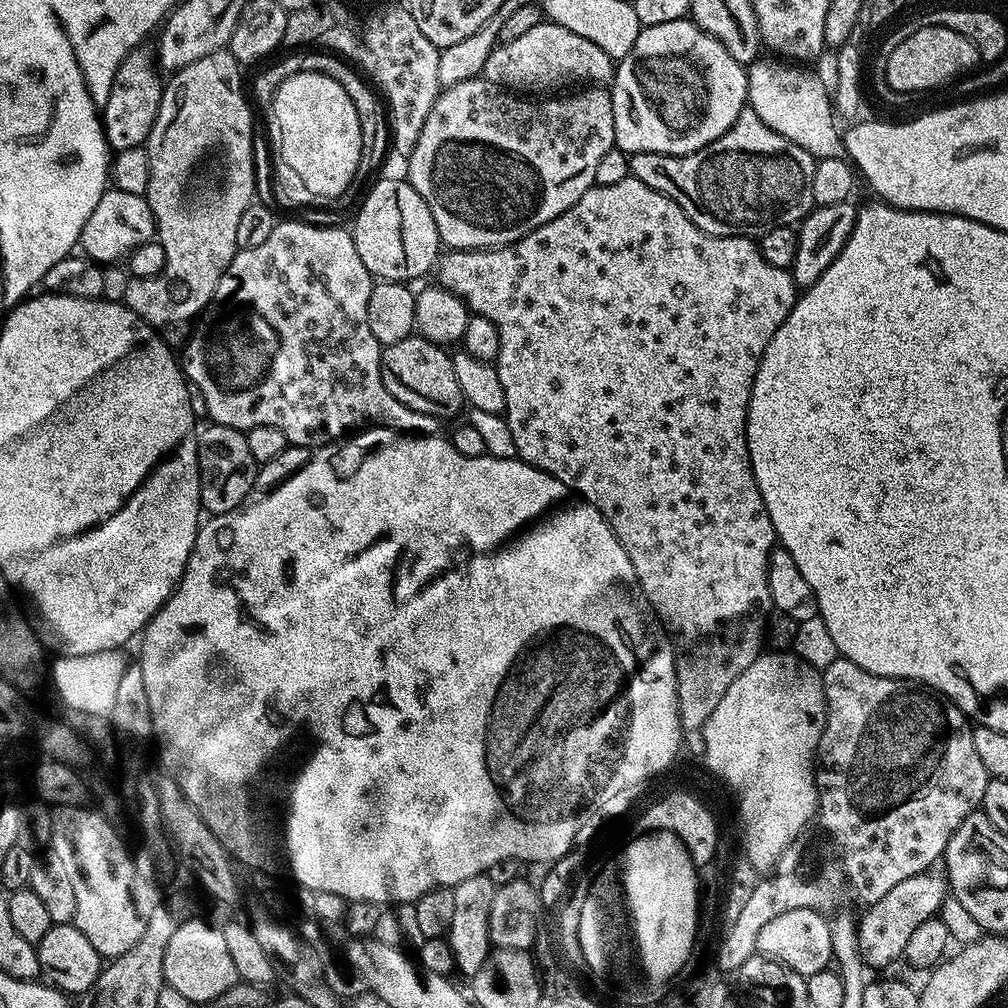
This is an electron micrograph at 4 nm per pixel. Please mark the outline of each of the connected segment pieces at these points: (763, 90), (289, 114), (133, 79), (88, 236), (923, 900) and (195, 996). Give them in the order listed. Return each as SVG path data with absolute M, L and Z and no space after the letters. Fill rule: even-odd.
M773 60L774 62L753 61L748 68L748 104L753 108L753 115L770 126L776 133L802 146L813 159L836 159L844 158L846 149L844 139L840 130L837 130L834 122L836 112L832 101L831 93L820 82L820 78L811 69L804 70L802 66L797 66L788 62Z
M293 71L291 75L274 88L270 105L272 144L277 158L300 179L300 184L284 184L280 192L292 204L336 200L362 168L366 132L360 114L344 87L334 82L334 78L321 72Z
M148 46L133 48L120 63L108 100L102 109L104 136L113 153L119 154L131 148L147 145L150 130L158 118L160 100L164 97L159 74L161 75L154 59L153 49L151 52Z
M105 190L98 206L94 206L94 214L90 214L82 230L79 247L84 248L85 254L83 255L89 261L116 260L120 255L123 257L125 254L131 254L143 248L145 244L153 243L157 232L156 213L152 211L143 195L119 190Z
M911 876L891 888L881 900L863 911L864 917L856 928L856 944L860 947L861 958L870 967L882 968L891 960L903 957L906 942L910 942L910 934L914 934L914 930L922 923L921 916L937 899L941 885L936 879L917 880L915 876Z
M189 918L178 926L166 946L164 978L167 987L178 990L178 994L193 1005L204 1004L207 1000L219 1001L225 992L236 987L238 977L234 959L221 929L196 918Z

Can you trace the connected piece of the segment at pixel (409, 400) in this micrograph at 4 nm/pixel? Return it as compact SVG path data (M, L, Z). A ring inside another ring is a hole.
M419 334L402 338L402 342L387 345L380 354L382 382L398 402L410 410L427 416L452 416L465 403L460 393L458 378L454 374L452 356L441 345L431 344Z

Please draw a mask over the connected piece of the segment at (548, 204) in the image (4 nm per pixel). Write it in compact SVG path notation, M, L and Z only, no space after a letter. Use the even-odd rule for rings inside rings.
M475 78L445 87L439 93L425 118L425 125L422 126L416 143L411 145L407 153L406 179L427 202L440 239L449 249L501 248L503 244L512 244L526 231L525 225L519 224L520 208L524 212L532 212L536 208L535 223L545 224L547 220L562 214L586 189L593 187L596 171L592 168L584 168L588 176L576 176L576 184L560 184L560 180L568 180L572 172L548 172L548 164L564 160L564 148L568 148L568 160L600 160L602 154L609 152L615 145L614 116L608 116L608 108L612 105L611 91L604 86L584 87L588 88L572 92L569 96L527 100L524 97L527 95L505 90L493 80ZM528 164L544 168L544 172L540 172L540 180L544 180L544 190L550 190L552 196L540 194L535 200L532 197L535 195L528 194L521 204L516 200L500 200L496 204L496 192L502 191L504 184L506 188L506 178L511 181L516 176L524 176L524 172L532 172Z

